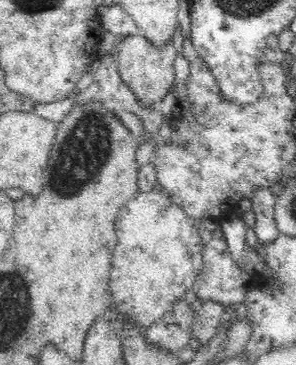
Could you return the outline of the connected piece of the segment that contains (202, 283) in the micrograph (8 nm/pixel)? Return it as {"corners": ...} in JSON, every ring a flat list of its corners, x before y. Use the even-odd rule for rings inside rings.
{"corners":[[217,226,217,228,205,238,202,263,201,272,199,272,193,286,196,298,199,298,202,303,207,300,214,300,222,304,225,308,232,304,245,303,247,291,250,291,251,273,239,268,239,266,235,264,229,252,228,242,220,226]]}

